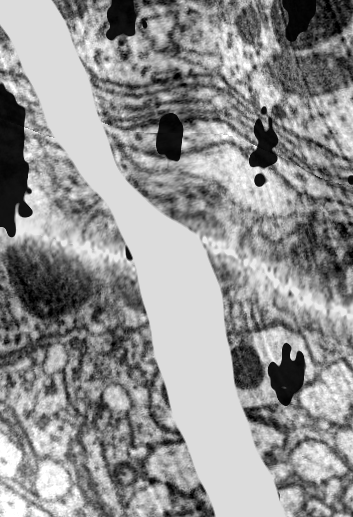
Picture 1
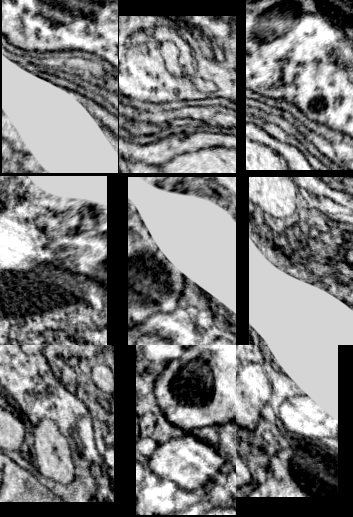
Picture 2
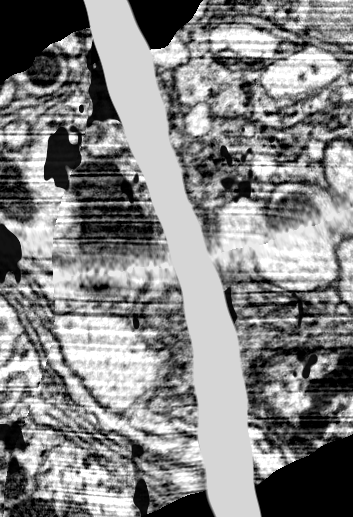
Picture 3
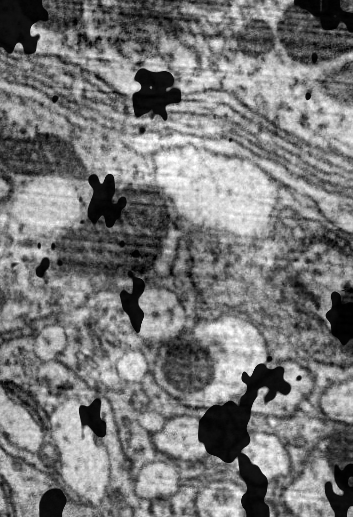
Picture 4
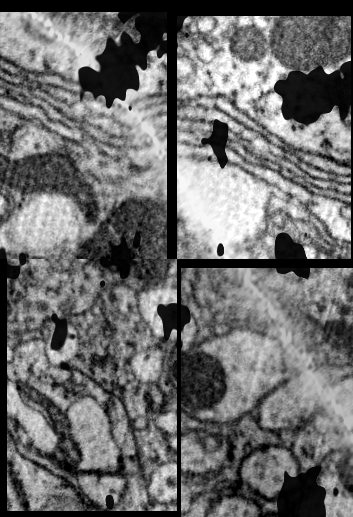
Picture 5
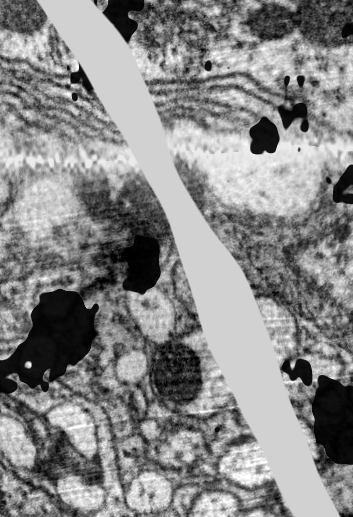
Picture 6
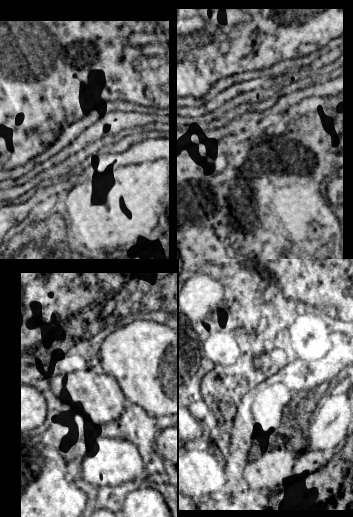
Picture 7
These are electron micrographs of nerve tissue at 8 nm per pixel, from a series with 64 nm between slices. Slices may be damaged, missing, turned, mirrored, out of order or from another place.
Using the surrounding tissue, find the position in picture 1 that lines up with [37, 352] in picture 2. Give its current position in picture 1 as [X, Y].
[55, 371]

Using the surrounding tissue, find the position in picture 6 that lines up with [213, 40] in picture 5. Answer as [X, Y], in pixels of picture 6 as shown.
[228, 23]

